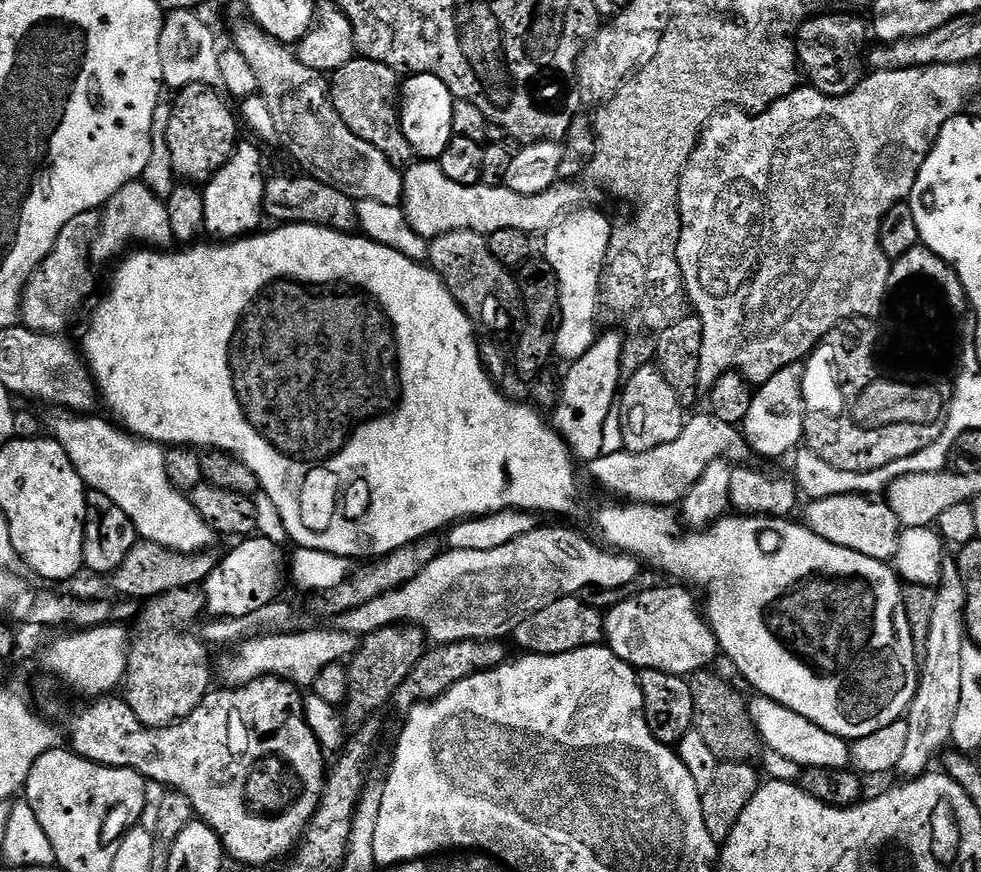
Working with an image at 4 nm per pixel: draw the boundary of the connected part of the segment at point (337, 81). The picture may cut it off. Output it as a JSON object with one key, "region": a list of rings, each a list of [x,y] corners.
{"region":[[[354,58],[342,65],[330,76],[330,95],[334,110],[362,138],[370,142],[374,150],[382,150],[390,163],[407,166],[413,163],[414,153],[402,134],[400,125],[400,98],[402,95],[401,77],[390,66],[363,58]]]}

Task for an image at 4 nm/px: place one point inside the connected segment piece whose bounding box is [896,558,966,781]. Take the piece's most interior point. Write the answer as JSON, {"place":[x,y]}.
{"place":[930,718]}

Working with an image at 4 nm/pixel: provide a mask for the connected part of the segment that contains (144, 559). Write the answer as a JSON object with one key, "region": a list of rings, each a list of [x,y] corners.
{"region":[[[137,539],[134,550],[126,554],[126,562],[111,573],[112,588],[120,598],[137,602],[147,602],[156,596],[173,592],[179,588],[195,589],[203,585],[204,579],[218,567],[217,557],[212,554],[193,554],[191,552],[175,552],[166,546],[158,546],[149,540]]]}

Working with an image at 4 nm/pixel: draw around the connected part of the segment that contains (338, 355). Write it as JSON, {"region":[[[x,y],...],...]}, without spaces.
{"region":[[[286,224],[273,228],[276,228],[273,232],[266,233],[267,231],[265,231],[263,234],[253,234],[239,240],[207,242],[208,244],[196,242],[191,246],[181,247],[179,249],[181,252],[132,250],[127,253],[129,256],[117,266],[116,273],[112,276],[112,289],[105,294],[104,301],[93,310],[92,321],[89,322],[88,329],[84,332],[82,355],[87,363],[88,371],[92,373],[92,379],[96,382],[99,395],[102,397],[102,404],[105,404],[117,416],[115,419],[131,435],[141,440],[150,440],[161,446],[191,446],[197,450],[219,450],[236,456],[256,475],[260,483],[260,491],[268,495],[270,502],[274,502],[274,506],[278,506],[278,514],[282,514],[282,522],[286,522],[288,539],[293,545],[310,550],[326,550],[330,554],[349,558],[357,558],[356,556],[383,558],[390,555],[391,552],[396,552],[399,548],[405,548],[416,540],[422,540],[425,536],[439,533],[439,528],[444,530],[459,521],[471,520],[478,516],[490,516],[495,512],[514,511],[537,514],[536,512],[562,512],[569,508],[572,499],[576,496],[576,466],[578,466],[572,452],[564,443],[563,437],[554,427],[550,426],[547,419],[544,421],[535,412],[537,409],[531,403],[529,403],[530,405],[519,404],[516,400],[507,400],[496,389],[499,388],[497,381],[488,375],[480,357],[480,345],[478,337],[476,338],[474,323],[460,308],[455,298],[451,296],[450,290],[447,289],[443,278],[438,273],[423,263],[410,257],[404,257],[401,252],[390,246],[379,244],[378,241],[367,238],[364,234],[335,232],[333,228],[323,228],[313,224]]]}

